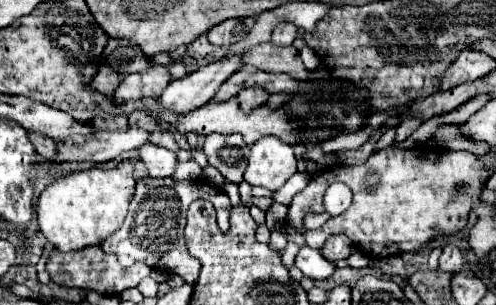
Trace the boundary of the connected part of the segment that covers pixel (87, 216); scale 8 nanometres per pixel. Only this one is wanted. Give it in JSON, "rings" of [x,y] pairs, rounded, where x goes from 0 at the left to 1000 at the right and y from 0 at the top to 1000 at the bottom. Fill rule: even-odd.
{"rings":[[[242,534],[226,554],[177,554],[121,580],[105,607],[97,607],[73,672],[77,744],[89,777],[117,823],[157,823],[169,810],[202,803],[246,738],[258,698],[274,607],[266,554],[266,534]]]}

